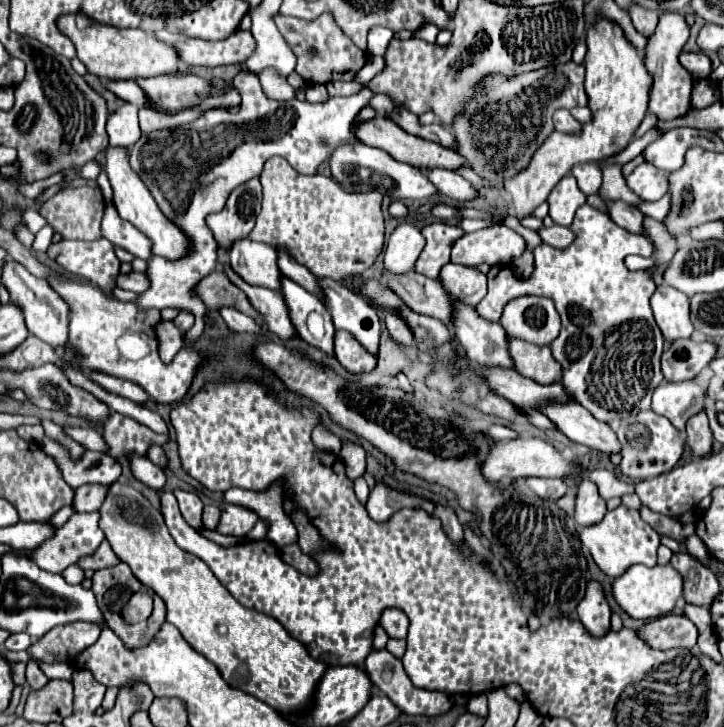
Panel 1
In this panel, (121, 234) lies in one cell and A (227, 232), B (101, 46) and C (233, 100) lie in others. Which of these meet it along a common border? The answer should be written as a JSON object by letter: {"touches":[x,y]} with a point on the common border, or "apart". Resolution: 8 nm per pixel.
{"A":"apart","B":"apart","C":"apart"}

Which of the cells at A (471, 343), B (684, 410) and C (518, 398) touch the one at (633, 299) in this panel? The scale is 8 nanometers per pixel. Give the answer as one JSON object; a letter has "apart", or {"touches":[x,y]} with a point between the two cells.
{"A":{"touches":[483,318]},"B":{"touches":[653,392]},"C":{"touches":[567,391]}}

